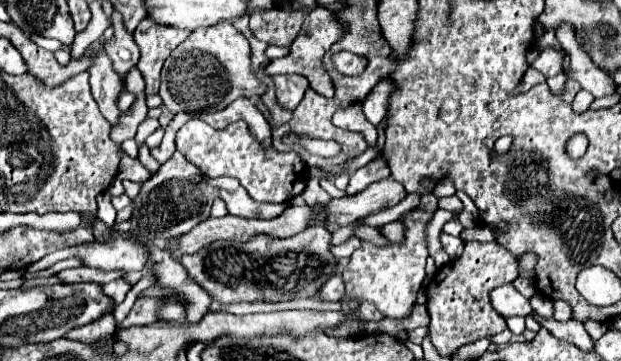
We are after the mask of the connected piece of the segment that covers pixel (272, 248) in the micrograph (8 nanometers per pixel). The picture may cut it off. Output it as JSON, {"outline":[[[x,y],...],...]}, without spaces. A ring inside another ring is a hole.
{"outline":[[[306,228],[290,238],[256,236],[246,242],[218,240],[196,254],[182,254],[180,262],[190,276],[222,304],[310,298],[318,292],[318,286],[334,274],[336,264],[330,254],[330,232],[324,228]]]}

